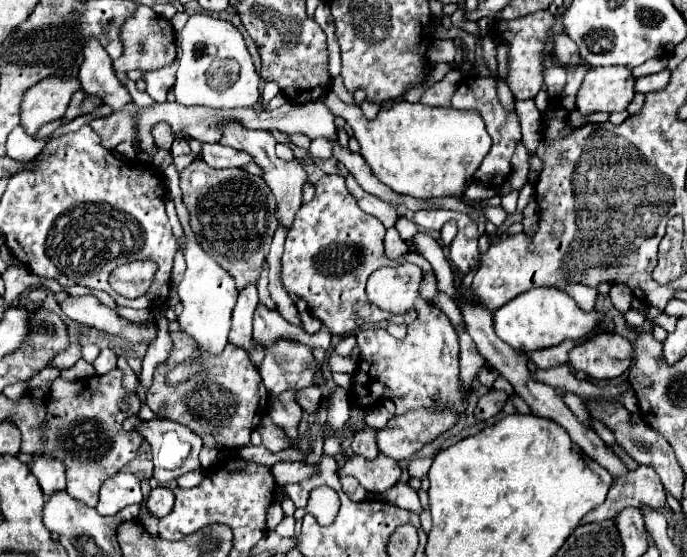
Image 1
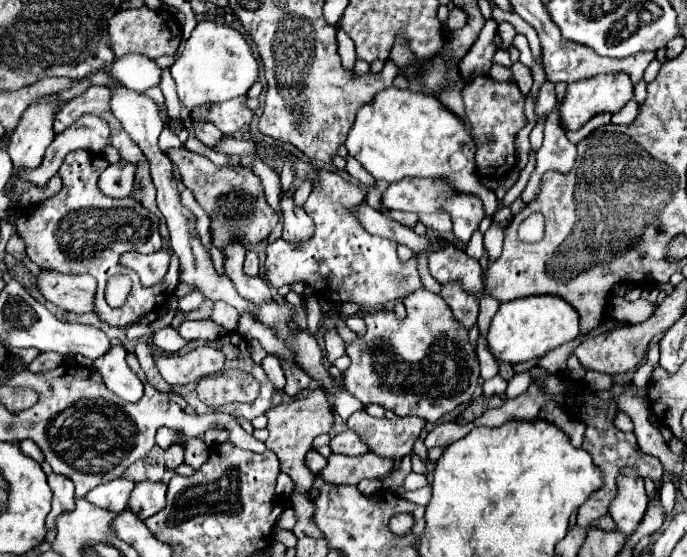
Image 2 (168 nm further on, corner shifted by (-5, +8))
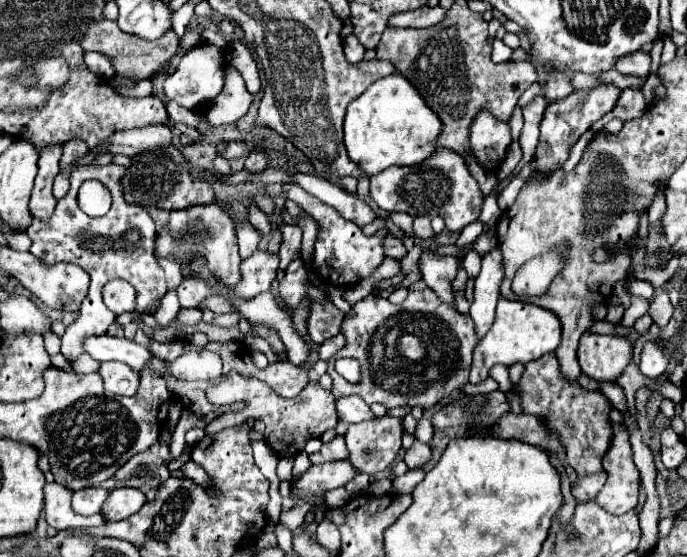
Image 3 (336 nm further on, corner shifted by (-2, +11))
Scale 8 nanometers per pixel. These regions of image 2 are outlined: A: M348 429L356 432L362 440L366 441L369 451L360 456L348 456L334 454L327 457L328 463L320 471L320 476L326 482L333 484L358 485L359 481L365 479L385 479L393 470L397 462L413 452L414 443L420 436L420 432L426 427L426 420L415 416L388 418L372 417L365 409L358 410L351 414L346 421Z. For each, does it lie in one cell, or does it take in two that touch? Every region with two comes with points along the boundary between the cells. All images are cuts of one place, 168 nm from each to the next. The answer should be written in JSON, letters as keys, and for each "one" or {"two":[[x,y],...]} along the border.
{"A":{"two":[[369,451],[392,458],[396,462]]}}

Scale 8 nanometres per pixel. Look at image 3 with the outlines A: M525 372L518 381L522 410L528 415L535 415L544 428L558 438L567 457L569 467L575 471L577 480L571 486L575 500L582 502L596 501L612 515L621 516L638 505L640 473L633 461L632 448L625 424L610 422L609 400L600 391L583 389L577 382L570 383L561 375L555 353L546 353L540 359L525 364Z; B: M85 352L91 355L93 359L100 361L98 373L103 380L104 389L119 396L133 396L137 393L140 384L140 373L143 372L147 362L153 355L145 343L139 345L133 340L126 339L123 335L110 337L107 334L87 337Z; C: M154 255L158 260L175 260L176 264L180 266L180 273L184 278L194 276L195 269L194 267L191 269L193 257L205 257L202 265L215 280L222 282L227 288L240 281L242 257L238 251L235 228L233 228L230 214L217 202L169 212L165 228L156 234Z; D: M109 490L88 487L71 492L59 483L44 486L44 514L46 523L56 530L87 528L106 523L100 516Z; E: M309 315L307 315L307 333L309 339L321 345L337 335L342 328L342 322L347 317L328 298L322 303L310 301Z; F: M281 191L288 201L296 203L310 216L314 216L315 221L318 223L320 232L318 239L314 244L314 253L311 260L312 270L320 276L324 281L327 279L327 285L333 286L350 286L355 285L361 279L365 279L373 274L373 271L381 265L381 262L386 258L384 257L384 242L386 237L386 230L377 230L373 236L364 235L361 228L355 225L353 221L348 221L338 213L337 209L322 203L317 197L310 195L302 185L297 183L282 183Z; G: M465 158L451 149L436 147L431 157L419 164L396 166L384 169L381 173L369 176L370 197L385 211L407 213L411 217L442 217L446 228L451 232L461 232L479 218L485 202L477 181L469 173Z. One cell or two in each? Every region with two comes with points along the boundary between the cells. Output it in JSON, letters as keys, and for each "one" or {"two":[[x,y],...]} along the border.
{"A":{"two":[[610,422],[610,442],[601,459],[605,479],[594,499]]},"B":{"two":[[100,362],[110,360],[121,361],[128,364],[139,374]]},"C":"one","D":{"two":[[72,492],[71,507],[76,512],[82,515],[99,514]]},"E":"one","F":"one","G":"one"}

